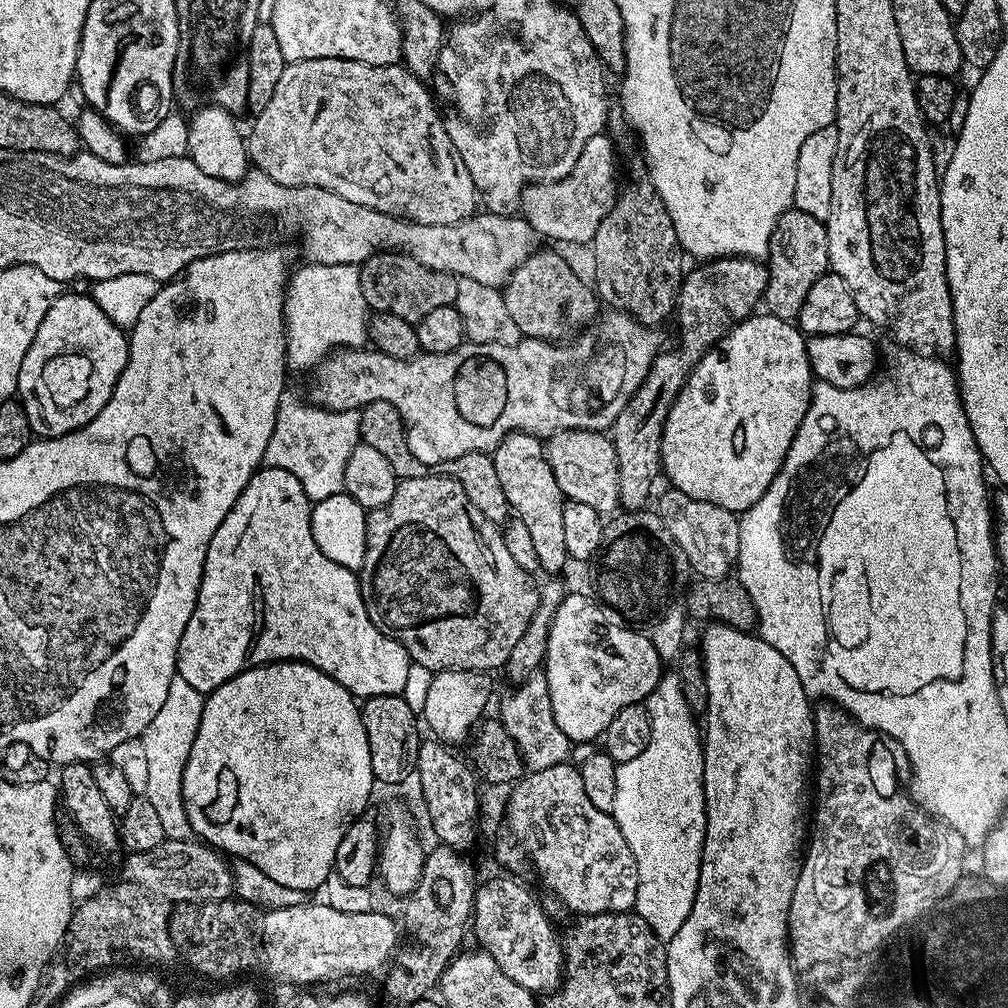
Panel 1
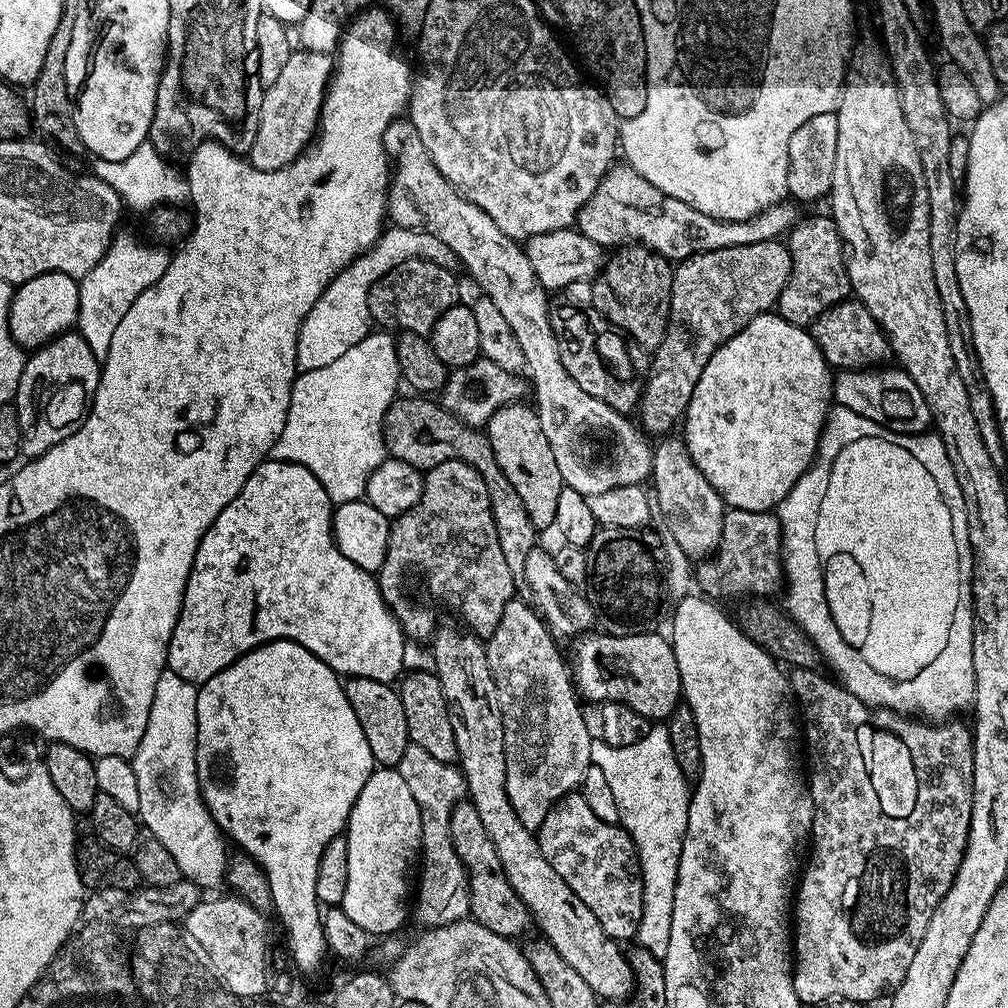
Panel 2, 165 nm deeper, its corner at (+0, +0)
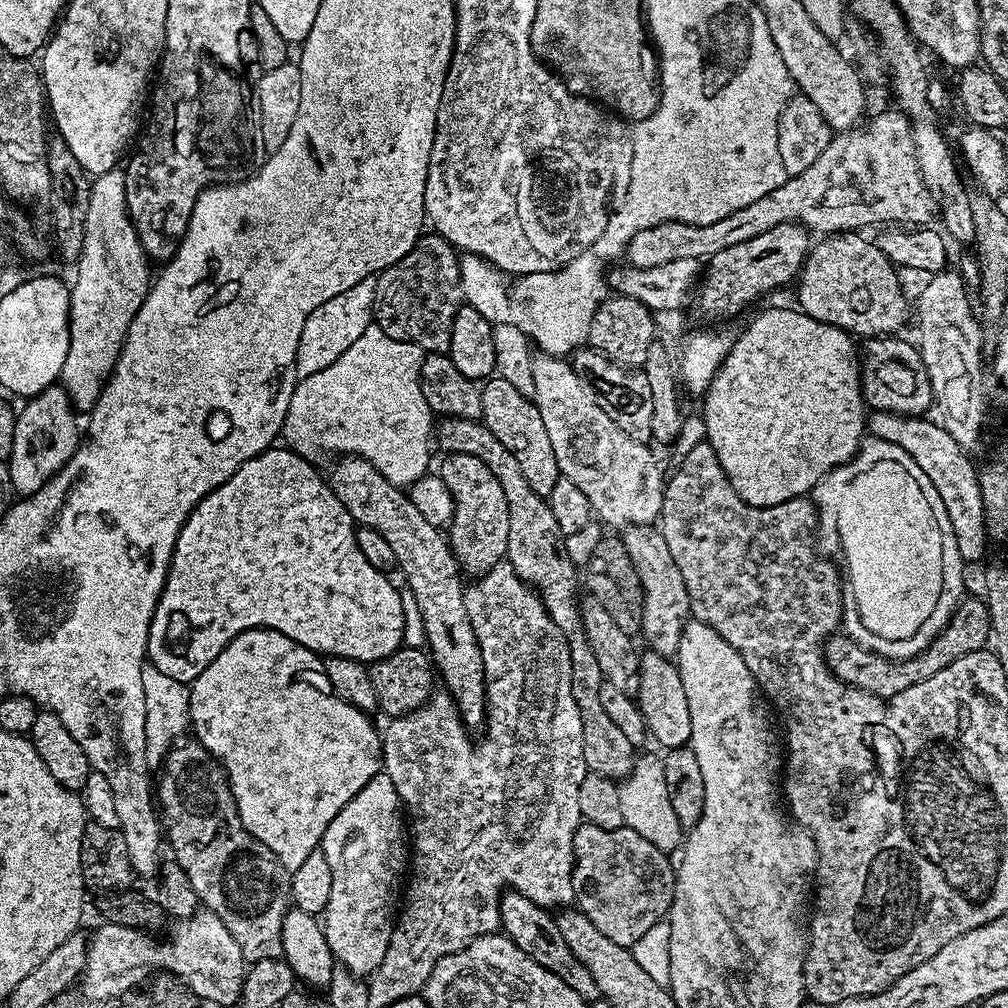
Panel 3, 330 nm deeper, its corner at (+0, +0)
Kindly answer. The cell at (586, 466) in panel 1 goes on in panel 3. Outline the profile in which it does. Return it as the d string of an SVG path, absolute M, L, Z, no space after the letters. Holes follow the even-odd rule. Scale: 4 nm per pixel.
M633 524L622 532L626 550L630 554L630 562L634 562L634 570L640 579L640 632L647 647L659 656L675 657L684 625L690 619L686 582L682 582L682 573L678 570L678 562L670 558L670 546L666 546L666 538L662 538L659 527L647 524Z

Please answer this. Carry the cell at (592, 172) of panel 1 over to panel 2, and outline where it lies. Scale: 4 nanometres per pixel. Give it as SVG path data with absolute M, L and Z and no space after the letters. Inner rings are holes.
M627 162L613 163L612 167L602 178L598 190L582 206L582 210L576 215L575 227L586 238L605 246L627 246L629 244L643 244L645 248L662 254L668 260L679 262L690 258L694 254L702 254L710 250L722 250L730 246L750 246L750 242L766 242L767 240L780 240L785 234L791 232L795 226L798 213L797 205L792 202L781 202L762 210L750 220L719 220L710 218L710 214L702 214L702 210L694 210L686 202L678 198L670 198L670 194L662 194L658 186L650 186L638 170L634 170Z

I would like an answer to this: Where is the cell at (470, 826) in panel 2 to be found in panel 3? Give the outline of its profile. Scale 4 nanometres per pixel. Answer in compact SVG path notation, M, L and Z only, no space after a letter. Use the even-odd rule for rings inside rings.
M505 891L500 897L500 926L503 935L515 942L518 950L534 958L538 966L562 978L562 982L566 982L566 986L575 990L583 1000L595 1002L601 999L598 982L594 982L594 978L590 978L590 970L586 970L586 966L582 966L582 962L574 958L570 946L566 946L566 938L562 938L562 930L558 930L556 916L549 909L530 902L530 898L526 898L521 892Z

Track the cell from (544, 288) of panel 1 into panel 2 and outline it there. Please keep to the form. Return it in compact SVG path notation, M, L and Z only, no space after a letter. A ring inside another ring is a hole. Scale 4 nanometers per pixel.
M576 306L551 309L552 329L562 349L560 361L562 366L594 398L606 402L616 412L632 414L637 411L640 396L644 392L644 383L648 380L650 356L637 340L629 340L623 332L616 330L611 334L612 340L604 332L596 332L594 325L588 321L587 311Z

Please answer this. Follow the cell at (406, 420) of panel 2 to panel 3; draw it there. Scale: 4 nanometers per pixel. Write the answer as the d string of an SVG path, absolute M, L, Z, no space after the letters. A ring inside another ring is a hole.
M449 416L439 421L434 440L444 454L474 454L474 458L490 466L490 474L498 478L502 494L506 494L506 506L510 510L510 534L506 562L522 578L525 584L538 593L544 608L550 614L550 622L562 630L570 646L570 690L574 690L574 702L578 702L578 714L582 718L582 754L584 767L588 772L602 774L614 781L621 781L630 774L634 759L634 745L614 726L614 721L602 710L602 686L606 683L602 670L598 670L598 658L586 642L586 630L582 626L580 605L576 596L578 588L578 567L566 554L566 542L558 521L550 511L547 499L532 489L526 482L514 454L490 434L488 427L480 420L467 420Z

